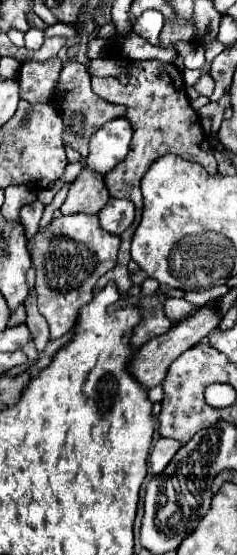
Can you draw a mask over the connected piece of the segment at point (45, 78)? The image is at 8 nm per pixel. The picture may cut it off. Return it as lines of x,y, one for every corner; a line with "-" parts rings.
53,57
45,63
37,63
37,61
23,63
17,77
21,87
21,99
45,103
45,97
53,93
53,85
57,83
61,67
63,61
59,57

